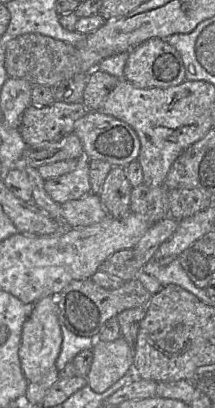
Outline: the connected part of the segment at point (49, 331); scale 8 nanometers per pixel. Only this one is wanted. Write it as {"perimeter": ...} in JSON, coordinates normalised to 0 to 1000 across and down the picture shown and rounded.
{"perimeter":[[[214,725],[177,735],[116,787],[98,819],[88,877],[116,926],[144,936],[195,926],[237,902],[260,900],[288,846],[288,811],[260,725]]]}

